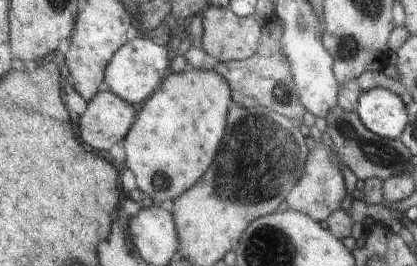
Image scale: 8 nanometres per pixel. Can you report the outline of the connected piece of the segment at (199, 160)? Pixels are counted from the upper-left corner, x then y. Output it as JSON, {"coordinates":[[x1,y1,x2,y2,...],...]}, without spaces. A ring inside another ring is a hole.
{"coordinates":[[188,67,182,73,169,74,163,87,139,106,140,117,136,117,136,125,132,125,132,133,124,142,125,166,132,170,138,189,149,196,149,202,174,201,202,177,222,143,232,103,232,89,216,71]]}

